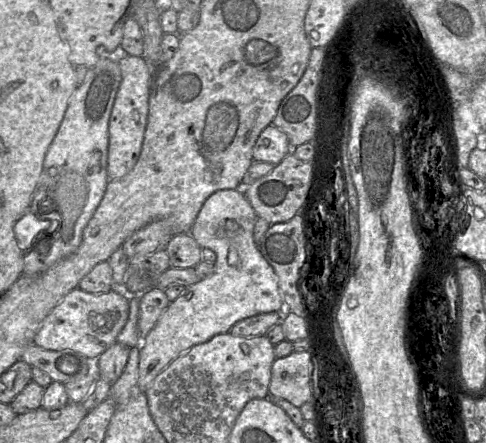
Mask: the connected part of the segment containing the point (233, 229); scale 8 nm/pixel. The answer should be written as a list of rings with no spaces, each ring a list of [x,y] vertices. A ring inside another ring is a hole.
[[[240,188],[216,191],[204,202],[190,234],[201,248],[209,248],[216,253],[214,271],[185,287],[142,339],[138,385],[144,393],[173,360],[194,345],[230,332],[234,324],[243,319],[284,311],[278,277],[254,240],[256,219],[255,210]]]

